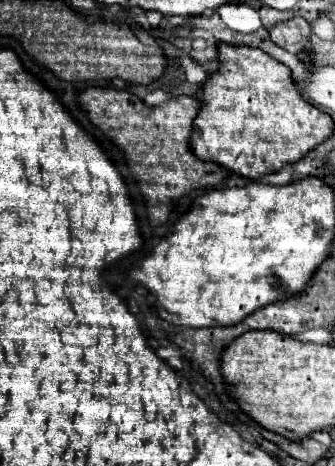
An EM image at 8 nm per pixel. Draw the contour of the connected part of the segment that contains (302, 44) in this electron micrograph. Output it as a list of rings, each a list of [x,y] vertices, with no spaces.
[[[290,18],[270,28],[272,42],[290,54],[302,54],[310,46],[312,26],[306,18]]]

